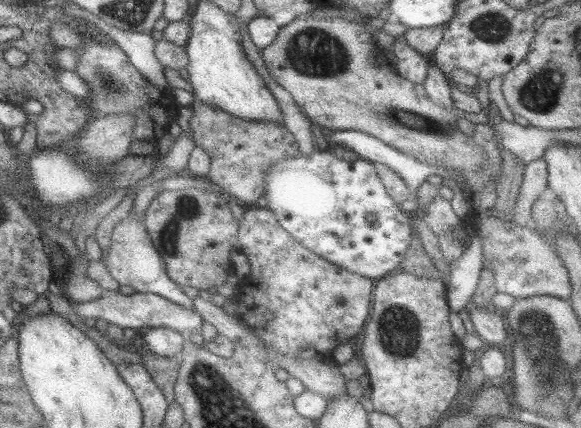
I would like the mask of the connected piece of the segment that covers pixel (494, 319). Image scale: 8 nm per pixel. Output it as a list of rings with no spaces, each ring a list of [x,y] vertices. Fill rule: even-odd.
[[[473,308],[471,309],[470,319],[473,321],[475,334],[485,343],[494,347],[501,347],[507,336],[507,326],[505,326],[502,314],[499,311]]]

